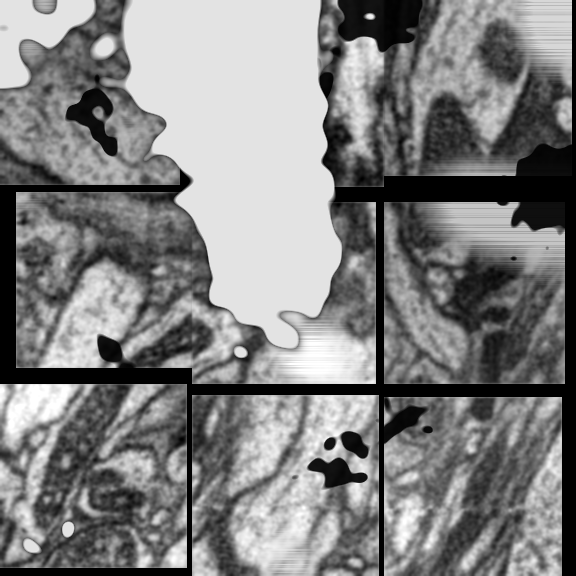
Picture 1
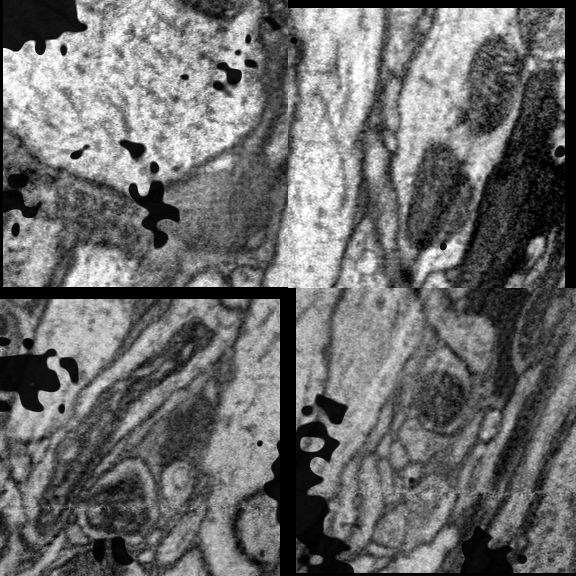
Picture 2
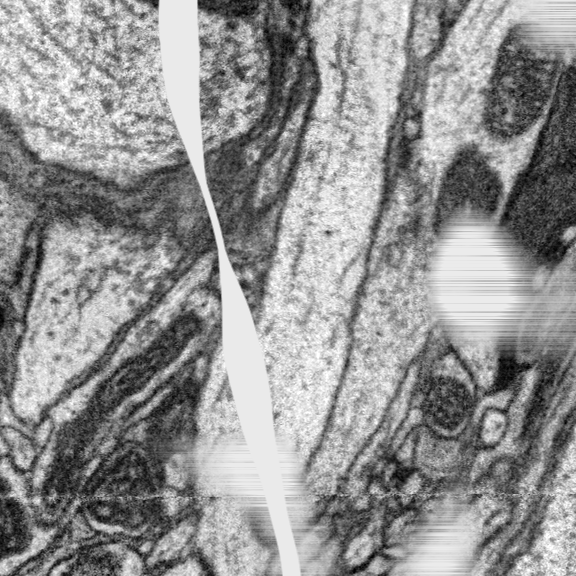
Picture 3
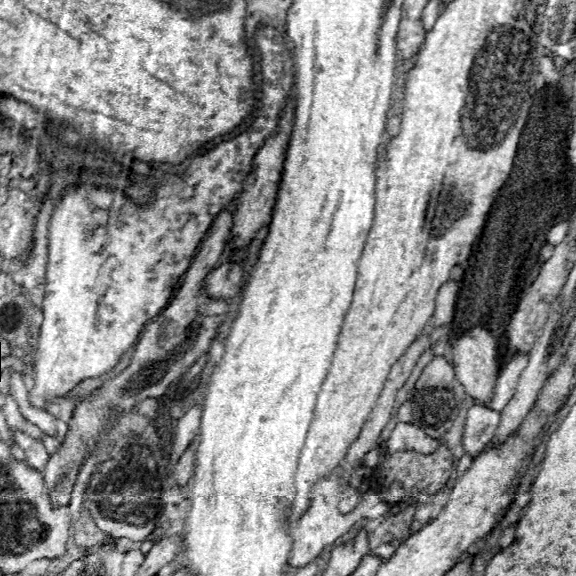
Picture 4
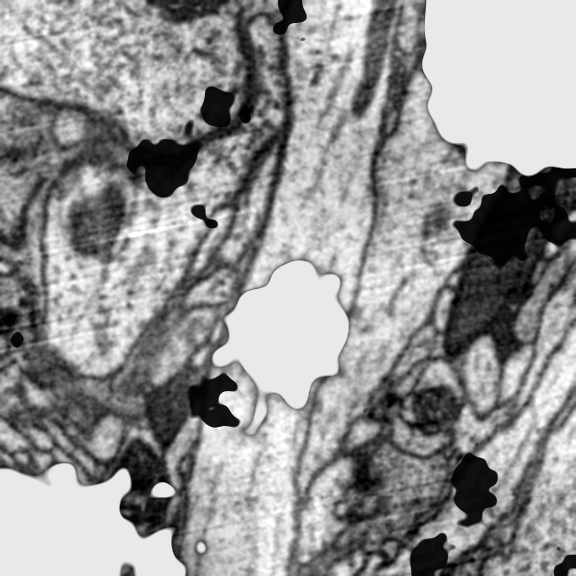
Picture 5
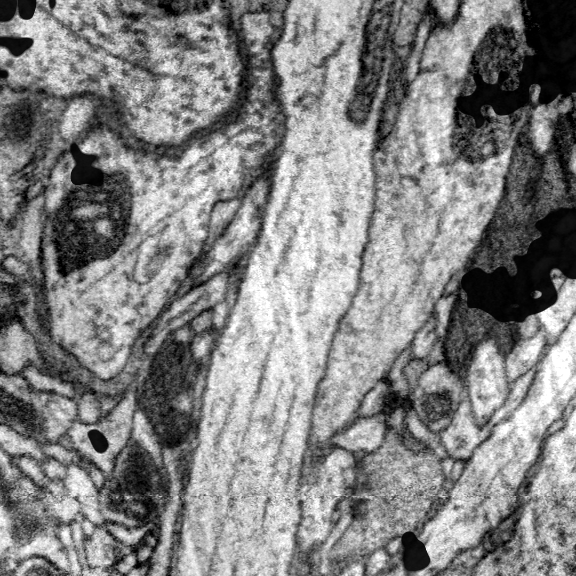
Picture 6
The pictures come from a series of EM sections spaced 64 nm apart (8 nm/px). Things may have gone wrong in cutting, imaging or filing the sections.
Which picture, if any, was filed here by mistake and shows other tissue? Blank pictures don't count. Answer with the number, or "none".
none

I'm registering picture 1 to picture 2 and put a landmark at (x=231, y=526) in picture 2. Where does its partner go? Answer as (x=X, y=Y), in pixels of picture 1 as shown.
(x=234, y=525)

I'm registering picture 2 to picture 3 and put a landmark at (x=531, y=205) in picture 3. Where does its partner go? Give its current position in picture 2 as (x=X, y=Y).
(x=499, y=215)

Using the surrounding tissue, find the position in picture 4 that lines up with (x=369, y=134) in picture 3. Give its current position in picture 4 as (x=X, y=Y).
(x=359, y=135)

